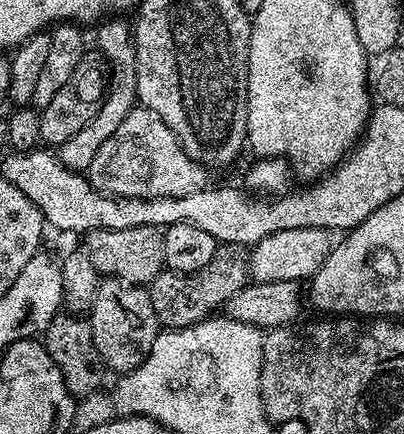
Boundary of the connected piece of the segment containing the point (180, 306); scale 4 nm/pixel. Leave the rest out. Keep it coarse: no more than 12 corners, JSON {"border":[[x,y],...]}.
{"border":[[218,245],[194,274],[164,269],[148,287],[162,327],[216,315],[251,281],[246,247]]}

